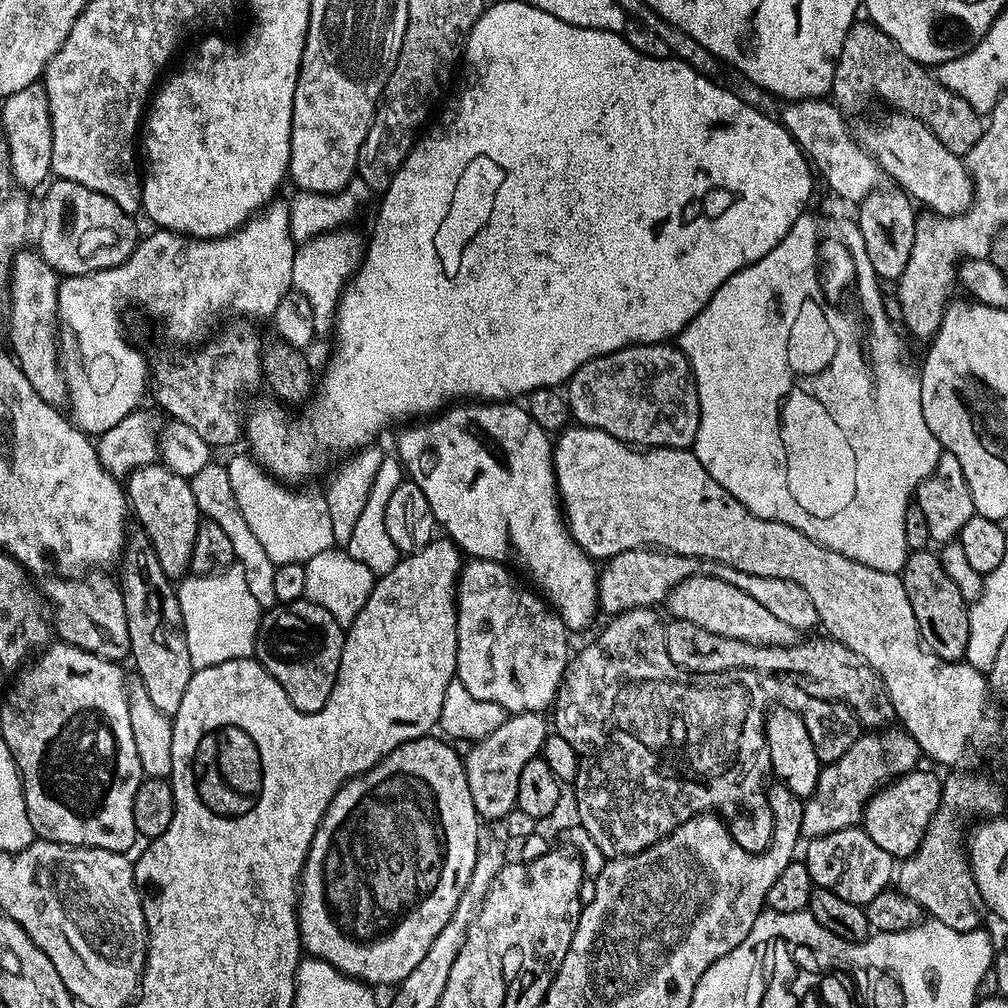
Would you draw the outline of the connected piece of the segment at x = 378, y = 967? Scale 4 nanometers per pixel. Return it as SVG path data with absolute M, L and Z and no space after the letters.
M429 734L406 742L395 748L389 756L379 760L369 772L347 780L338 790L338 794L334 794L326 814L320 820L318 830L314 834L314 842L310 842L304 868L300 871L296 917L303 951L308 956L316 956L319 960L330 962L330 966L334 966L339 972L345 972L347 976L353 976L356 980L363 980L369 986L377 986L376 984L398 986L408 977L410 970L414 970L414 966L422 962L426 950L430 950L430 942L438 938L442 926L446 926L446 922L450 920L454 906L458 906L458 898L462 898L462 890L466 890L466 882L470 882L476 853L482 842L482 835L480 836L482 821L474 810L474 798L470 798L470 786L466 786L466 770L461 753L456 753L451 743L443 739L435 740L434 737L435 735Z

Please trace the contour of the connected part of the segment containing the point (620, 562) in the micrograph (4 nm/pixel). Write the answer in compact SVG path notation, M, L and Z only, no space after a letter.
M635 548L613 556L599 569L596 599L601 613L615 614L638 608L660 606L667 601L670 590L688 576L698 572L698 562L658 548Z

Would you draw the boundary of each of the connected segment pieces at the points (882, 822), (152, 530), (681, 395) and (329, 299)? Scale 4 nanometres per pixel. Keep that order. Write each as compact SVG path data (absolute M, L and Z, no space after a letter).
M913 770L893 780L891 784L885 784L880 791L870 797L864 807L864 819L862 827L870 838L874 838L877 846L882 846L886 854L894 858L912 856L918 850L918 846L924 837L924 831L932 817L940 810L942 803L942 780L932 772L920 772Z
M155 462L134 469L126 477L126 495L131 508L140 519L139 527L158 554L158 563L168 575L168 579L176 582L189 575L194 554L194 538L198 538L198 526L202 513L198 502L194 502L194 490L185 477L174 474L163 463Z
M671 343L632 344L629 348L623 348L617 352L611 352L605 356L599 356L590 362L586 362L586 366L579 368L579 370L568 379L568 383L566 385L566 399L568 401L568 410L571 419L575 421L577 425L602 430L606 434L610 434L614 438L618 438L621 442L623 442L623 444L639 446L644 450L649 448L691 449L693 445L695 445L698 426L700 425L700 403L698 402L698 390L696 389L696 383L692 377L692 367L690 366L690 362L685 358L684 353L680 351L679 347L673 346Z
M352 226L335 232L324 232L312 240L303 241L297 247L292 288L299 293L308 312L311 313L313 330L317 337L322 338L327 332L329 335L333 331L336 307L340 305L340 295L348 287L349 280L355 276L365 251L365 237L363 235L360 237Z

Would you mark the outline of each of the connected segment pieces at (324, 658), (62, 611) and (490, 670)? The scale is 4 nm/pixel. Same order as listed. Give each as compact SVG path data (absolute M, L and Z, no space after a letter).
M295 600L269 608L261 615L258 634L256 635L255 659L286 690L286 698L300 712L320 712L326 706L330 694L334 690L334 682L338 678L338 666L342 662L342 646L344 645L345 625L334 622L327 610L322 610L309 600Z
M55 574L49 575L45 584L42 584L42 596L49 605L56 607L54 612L54 632L65 644L73 644L82 650L92 652L103 660L124 662L129 659L132 643L130 642L130 630L126 626L126 606L122 602L119 583L112 580L108 574L92 574L87 578L65 578Z
M469 559L461 567L458 581L456 617L458 618L458 662L456 679L482 702L498 702L505 713L547 713L556 703L556 693L568 671L570 633L555 611L531 587L523 588L499 560Z

